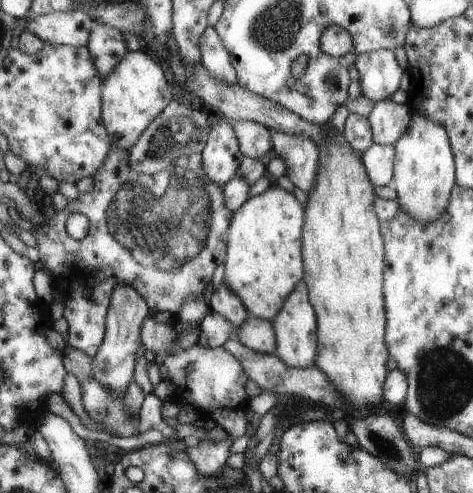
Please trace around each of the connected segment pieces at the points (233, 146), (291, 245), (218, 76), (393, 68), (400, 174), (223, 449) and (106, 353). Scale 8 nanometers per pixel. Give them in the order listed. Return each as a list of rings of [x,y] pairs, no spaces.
[[[212,114],[206,146],[202,150],[202,166],[208,178],[224,187],[235,179],[243,160],[235,124],[221,115]]]
[[[274,182],[266,192],[251,196],[234,212],[227,231],[224,284],[234,292],[237,298],[240,298],[249,315],[274,322],[290,292],[295,291],[296,284],[306,275],[303,262],[303,228],[305,226],[304,208],[300,206],[300,202]]]
[[[208,26],[200,39],[199,48],[202,50],[202,66],[210,72],[210,76],[218,82],[226,84],[236,84],[239,78],[236,70],[232,67],[230,54],[218,38],[214,26]]]
[[[390,49],[360,54],[359,60],[356,60],[356,69],[360,73],[362,95],[374,102],[390,99],[390,94],[402,88],[402,68]]]
[[[416,110],[411,111],[411,125],[400,136],[399,141],[395,146],[395,179],[392,181],[392,186],[398,193],[397,202],[402,206],[410,216],[414,216],[416,220],[422,220],[424,224],[438,220],[440,214],[444,212],[444,208],[451,203],[451,191],[455,188],[456,168],[455,154],[451,148],[451,138],[448,130],[442,125],[437,124],[430,116],[424,116],[423,113]]]
[[[226,434],[224,439],[217,442],[202,438],[197,446],[188,447],[186,453],[198,466],[200,473],[204,476],[213,476],[226,466],[233,442],[234,438],[230,434]]]
[[[120,284],[112,296],[112,309],[109,313],[106,340],[99,350],[99,355],[94,356],[94,378],[108,386],[114,394],[125,396],[132,382],[136,380],[136,364],[138,351],[142,347],[142,329],[144,320],[151,316],[150,306],[140,296],[134,284]]]

